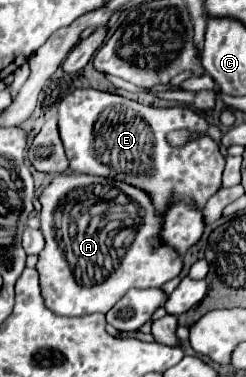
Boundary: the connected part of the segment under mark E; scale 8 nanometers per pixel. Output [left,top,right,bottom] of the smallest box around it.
[59,89,225,213]

